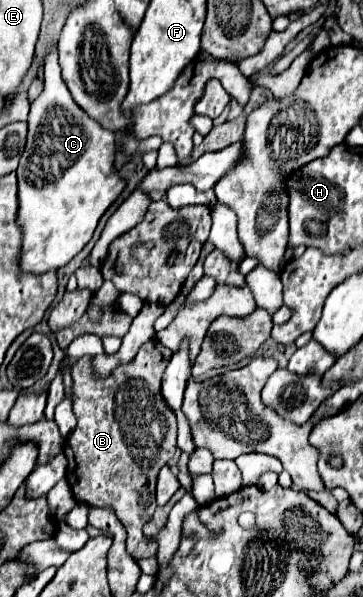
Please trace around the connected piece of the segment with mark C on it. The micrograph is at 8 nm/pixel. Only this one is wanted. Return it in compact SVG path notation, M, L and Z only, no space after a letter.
M57 46L45 56L45 88L31 102L27 118L27 144L25 152L19 158L17 180L19 180L19 214L17 222L23 228L23 248L21 248L21 268L31 274L43 274L47 270L57 270L65 266L83 246L93 238L99 218L107 208L121 196L125 180L115 170L115 152L117 140L111 130L101 128L91 120L67 92L67 86L61 80L57 64Z

